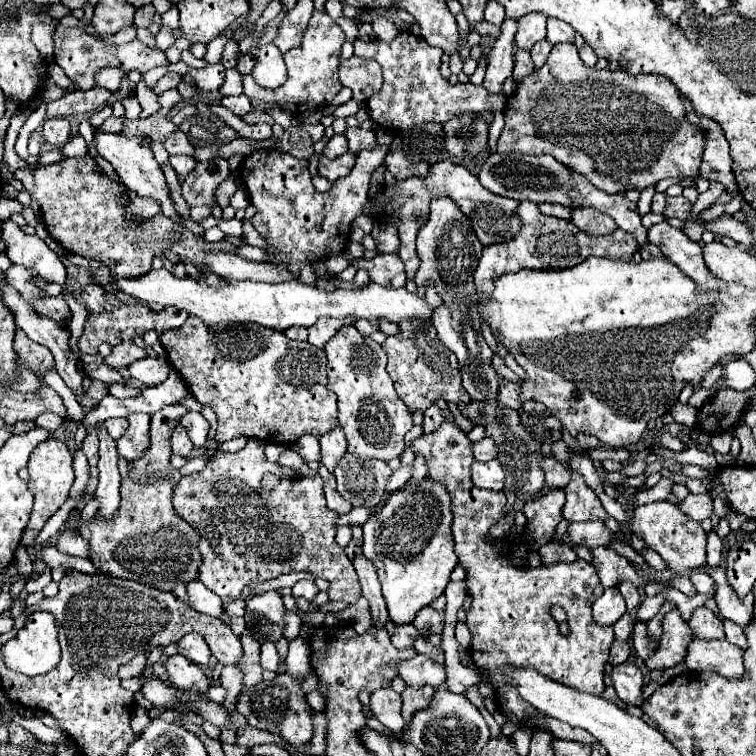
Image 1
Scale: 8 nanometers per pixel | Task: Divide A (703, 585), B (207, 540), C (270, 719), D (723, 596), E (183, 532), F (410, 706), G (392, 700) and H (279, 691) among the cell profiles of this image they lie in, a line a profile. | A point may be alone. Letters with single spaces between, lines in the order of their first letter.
A
B
C H
D
E
F
G

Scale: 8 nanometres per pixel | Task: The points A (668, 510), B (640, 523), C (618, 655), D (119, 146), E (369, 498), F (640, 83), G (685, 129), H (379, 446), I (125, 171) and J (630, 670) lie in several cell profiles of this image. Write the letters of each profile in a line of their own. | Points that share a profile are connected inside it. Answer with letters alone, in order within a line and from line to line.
A B
C
D I
E
F G
H
J

